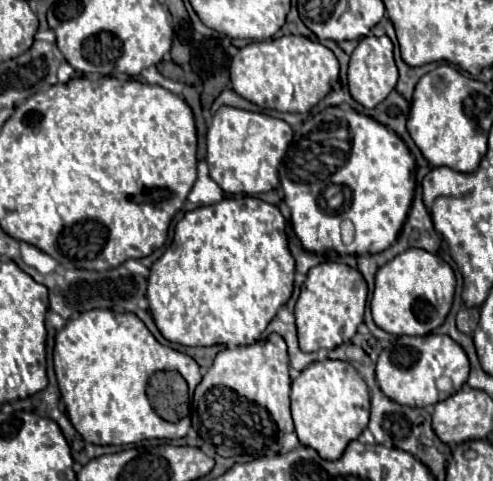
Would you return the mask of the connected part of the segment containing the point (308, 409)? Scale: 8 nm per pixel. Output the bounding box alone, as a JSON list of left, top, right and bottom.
[291,361,369,461]

